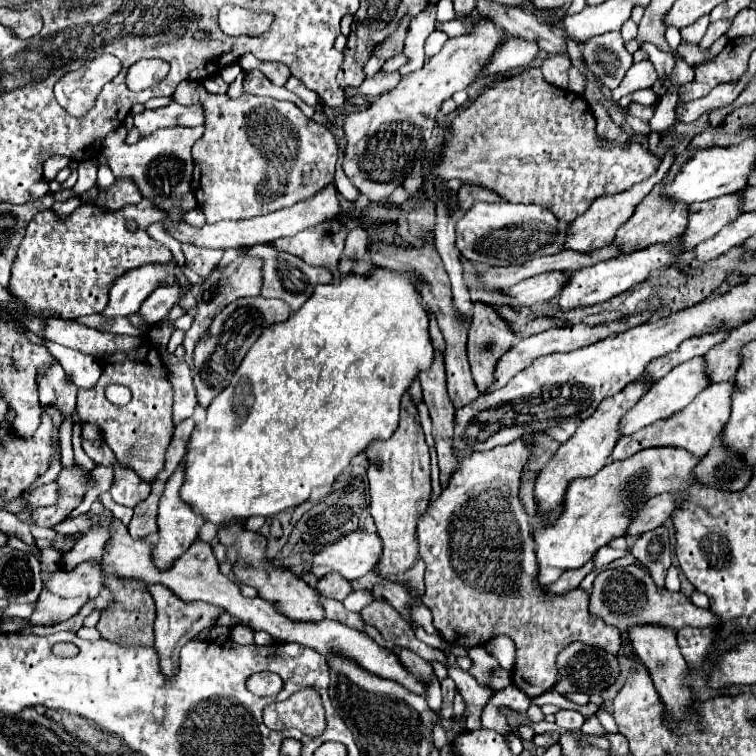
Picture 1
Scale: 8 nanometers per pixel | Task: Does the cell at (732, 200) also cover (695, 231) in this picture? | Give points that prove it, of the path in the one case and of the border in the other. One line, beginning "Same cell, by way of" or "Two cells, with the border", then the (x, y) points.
Same cell, by way of (714, 215)

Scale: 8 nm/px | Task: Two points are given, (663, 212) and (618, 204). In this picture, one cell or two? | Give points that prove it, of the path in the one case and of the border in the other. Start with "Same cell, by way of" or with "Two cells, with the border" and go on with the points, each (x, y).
Two cells, with the border (611, 244), (620, 224), (630, 219), (639, 203), (658, 184), (663, 183)

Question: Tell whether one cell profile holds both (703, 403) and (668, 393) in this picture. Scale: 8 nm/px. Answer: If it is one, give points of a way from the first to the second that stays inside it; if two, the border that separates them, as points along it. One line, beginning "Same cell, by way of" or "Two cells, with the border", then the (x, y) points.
Two cells, with the border (622, 436), (634, 435), (643, 427), (651, 426), (651, 423), (667, 419), (673, 413), (682, 411), (710, 384)

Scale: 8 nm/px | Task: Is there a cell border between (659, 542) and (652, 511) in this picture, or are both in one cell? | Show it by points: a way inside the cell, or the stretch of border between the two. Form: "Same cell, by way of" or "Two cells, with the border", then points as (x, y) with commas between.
Two cells, with the border (637, 537), (639, 535), (642, 535), (643, 533), (647, 533), (647, 531), (652, 531), (653, 529), (657, 529), (657, 527), (662, 526)

